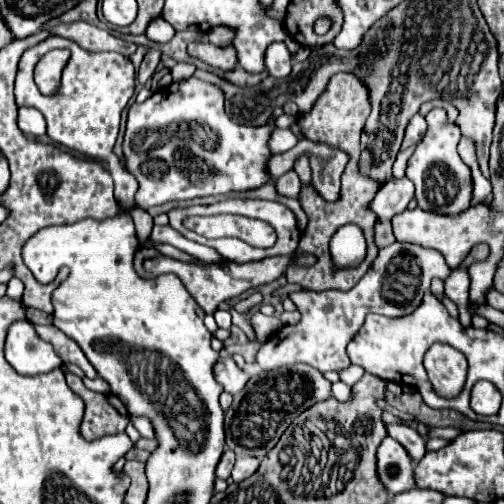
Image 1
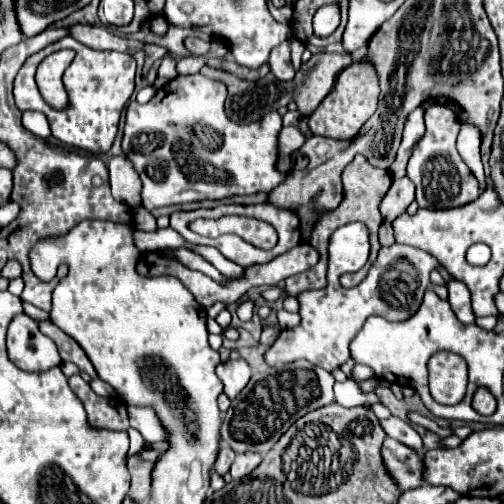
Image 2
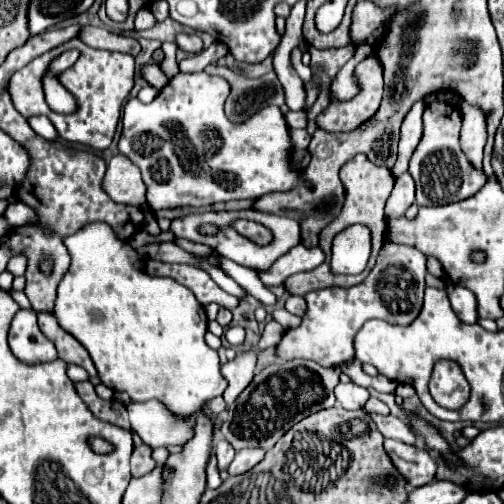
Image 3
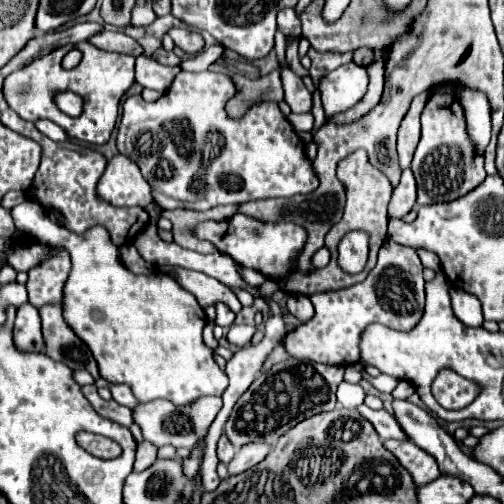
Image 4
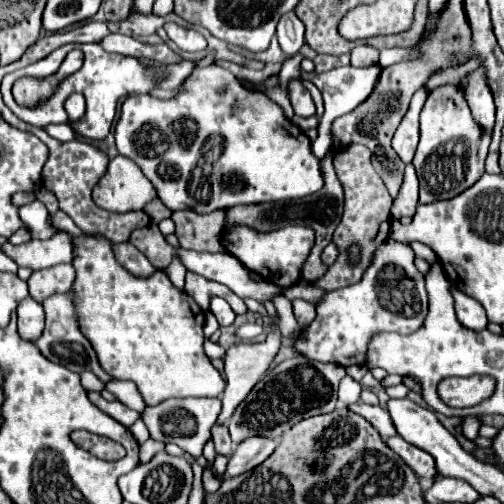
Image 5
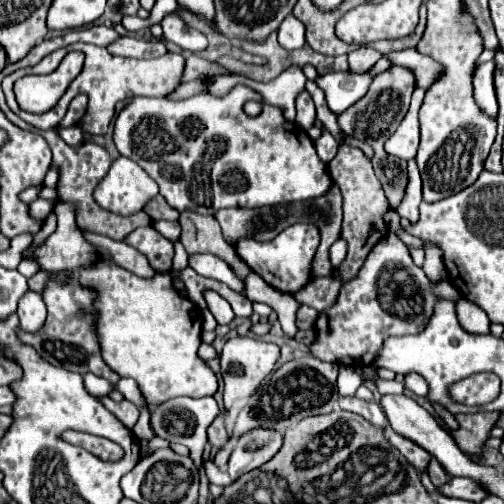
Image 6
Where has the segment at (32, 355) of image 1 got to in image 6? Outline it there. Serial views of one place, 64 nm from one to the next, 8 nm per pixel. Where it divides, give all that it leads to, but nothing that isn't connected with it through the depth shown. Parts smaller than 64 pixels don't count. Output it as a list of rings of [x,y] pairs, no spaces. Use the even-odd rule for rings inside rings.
[[[28,290],[20,302],[18,302],[18,316],[20,316],[20,328],[26,332],[36,332],[44,324],[46,306],[38,292]]]

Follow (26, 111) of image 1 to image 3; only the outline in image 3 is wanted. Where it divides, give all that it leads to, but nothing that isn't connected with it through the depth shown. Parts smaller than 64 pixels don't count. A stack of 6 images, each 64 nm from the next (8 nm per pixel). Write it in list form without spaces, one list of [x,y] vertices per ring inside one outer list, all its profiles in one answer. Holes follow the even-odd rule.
[[[34,116],[28,122],[30,122],[30,126],[34,128],[36,134],[46,136],[48,140],[58,140],[58,132],[56,132],[56,128],[52,126],[52,122],[46,116]]]

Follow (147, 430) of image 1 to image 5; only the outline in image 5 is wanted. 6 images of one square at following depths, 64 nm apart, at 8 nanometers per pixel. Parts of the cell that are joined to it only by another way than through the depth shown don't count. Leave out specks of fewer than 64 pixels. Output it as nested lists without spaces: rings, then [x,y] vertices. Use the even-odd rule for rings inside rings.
[[[170,398],[160,402],[158,406],[148,406],[142,412],[142,420],[146,422],[154,440],[174,442],[196,460],[198,456],[202,456],[204,444],[210,440],[210,424],[216,424],[220,406],[222,404],[218,398]]]

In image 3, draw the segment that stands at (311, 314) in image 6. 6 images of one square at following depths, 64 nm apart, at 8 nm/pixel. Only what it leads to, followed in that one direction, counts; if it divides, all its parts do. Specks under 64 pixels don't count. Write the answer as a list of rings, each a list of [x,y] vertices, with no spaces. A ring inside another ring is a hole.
[[[288,296],[286,310],[296,314],[296,316],[304,316],[306,314],[306,302],[302,298],[298,298],[298,296]]]

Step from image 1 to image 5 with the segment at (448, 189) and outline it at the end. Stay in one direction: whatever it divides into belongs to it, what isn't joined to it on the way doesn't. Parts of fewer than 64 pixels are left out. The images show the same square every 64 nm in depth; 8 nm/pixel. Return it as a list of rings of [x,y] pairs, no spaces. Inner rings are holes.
[[[446,84],[430,90],[420,112],[420,144],[412,160],[420,176],[420,204],[448,200],[470,188],[484,174],[490,140],[492,134],[478,126],[460,86]]]

